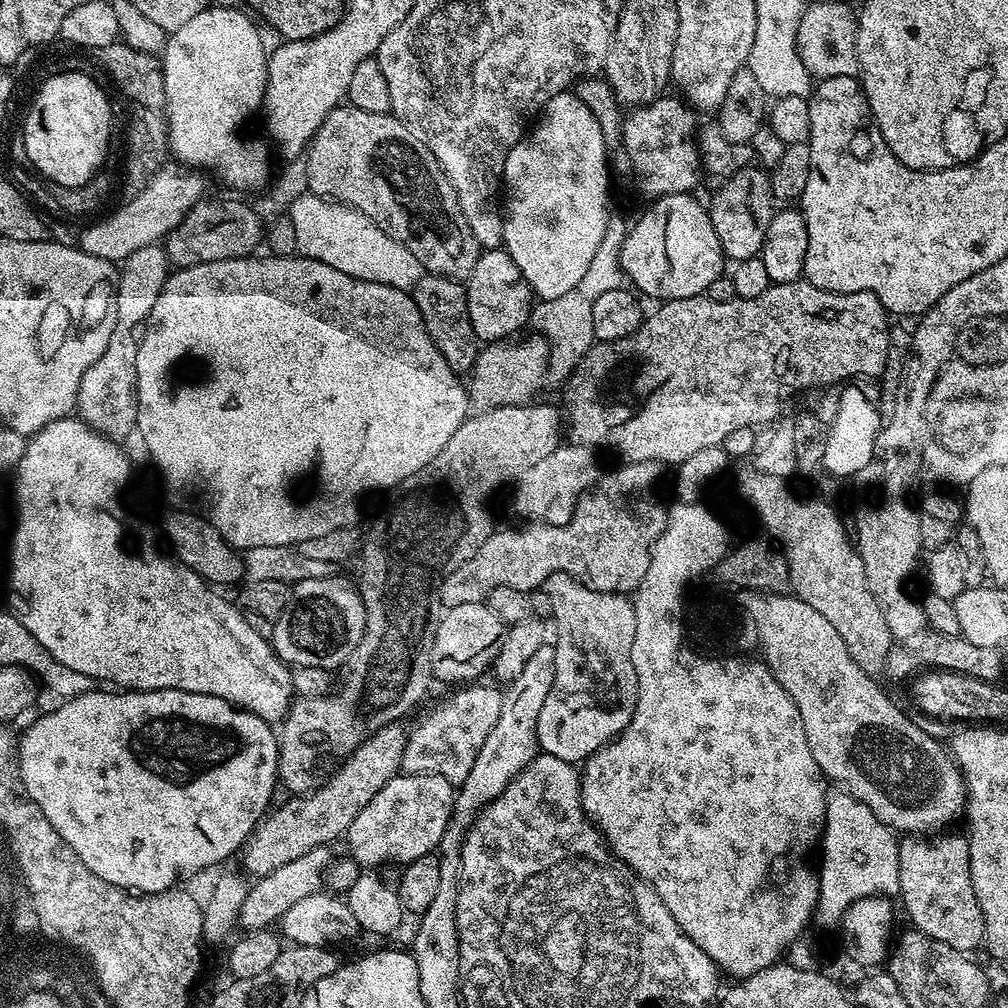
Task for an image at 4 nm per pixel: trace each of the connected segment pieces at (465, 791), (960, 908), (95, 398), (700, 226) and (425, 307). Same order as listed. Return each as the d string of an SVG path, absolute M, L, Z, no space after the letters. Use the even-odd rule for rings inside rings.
M544 643L540 650L527 659L522 674L518 674L503 689L498 722L494 722L490 734L486 734L486 742L482 742L482 750L478 750L478 758L474 758L470 774L466 774L464 783L459 785L455 793L451 822L453 829L467 829L476 813L498 794L502 794L509 782L537 756L536 719L542 706L546 706L546 694L550 694L550 686L554 682L555 657L555 647L551 643Z
M942 834L933 838L903 837L899 842L899 899L902 898L904 908L917 931L926 934L934 941L944 942L952 949L968 954L970 950L981 947L985 934L985 919L982 918L981 907L978 906L977 895L974 894L973 880L970 878L969 846L963 836Z
M148 245L140 250L134 251L127 257L120 266L117 273L117 281L113 291L113 323L110 332L110 338L107 339L106 350L102 352L102 357L94 362L82 374L82 379L78 386L78 394L76 395L76 411L77 417L87 424L89 428L96 432L102 433L108 439L121 441L129 433L132 434L137 420L136 406L136 369L137 362L137 346L139 341L133 336L133 330L136 326L141 325L148 316L148 312L153 309L154 304L158 300L165 286L165 282L170 275L170 265L167 261L167 255L159 245Z
M687 193L659 197L655 204L660 213L653 220L642 221L637 232L635 229L637 268L632 280L646 295L653 296L656 302L703 296L707 293L710 282L725 275L726 257L724 251L718 242L718 236L714 234L714 226L710 222L707 207L703 203L700 205L695 200L696 198L695 195ZM652 244L664 244L664 256L668 259L668 268L652 268Z
M425 274L410 292L412 301L418 306L418 314L422 314L426 334L430 334L434 346L438 346L442 358L446 358L450 370L457 374L471 373L478 351L478 341L470 326L464 290L465 285L461 281L451 280L448 276Z

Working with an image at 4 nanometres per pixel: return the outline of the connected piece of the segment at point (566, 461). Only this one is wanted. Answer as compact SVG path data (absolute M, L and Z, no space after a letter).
M568 442L554 448L549 456L530 467L515 481L515 510L524 518L536 520L532 522L538 524L550 520L564 526L573 517L576 500L583 490L599 479L600 469L594 456L595 451L582 444Z

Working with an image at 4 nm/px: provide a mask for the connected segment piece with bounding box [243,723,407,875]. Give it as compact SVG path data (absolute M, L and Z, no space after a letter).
M387 724L359 744L350 756L319 787L309 794L291 797L290 801L269 811L256 824L245 841L244 862L247 868L264 875L286 862L292 862L309 849L331 844L347 833L358 810L401 769L407 733L401 725Z

